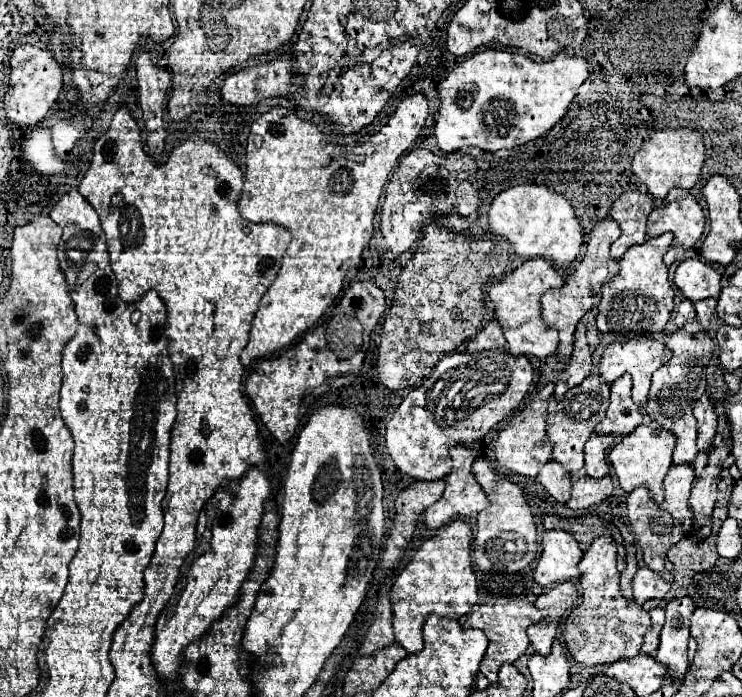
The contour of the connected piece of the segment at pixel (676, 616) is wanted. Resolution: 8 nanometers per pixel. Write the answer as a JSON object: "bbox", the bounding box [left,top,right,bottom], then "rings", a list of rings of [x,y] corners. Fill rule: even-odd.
{"bbox":[655,597,695,681],"rings":[[[691,597],[671,599],[665,607],[667,621],[661,631],[661,643],[655,659],[667,665],[673,681],[681,681],[687,671],[687,643],[689,643],[689,617],[695,611]]]}

